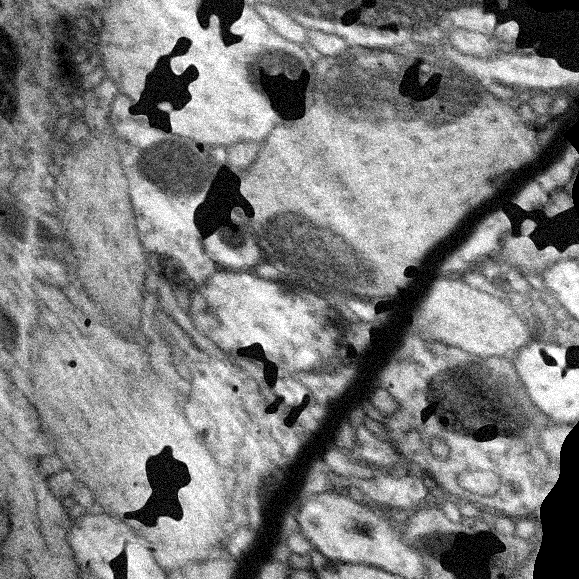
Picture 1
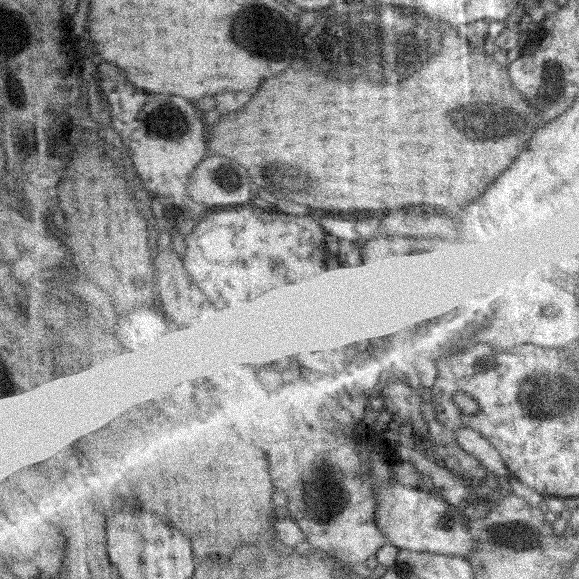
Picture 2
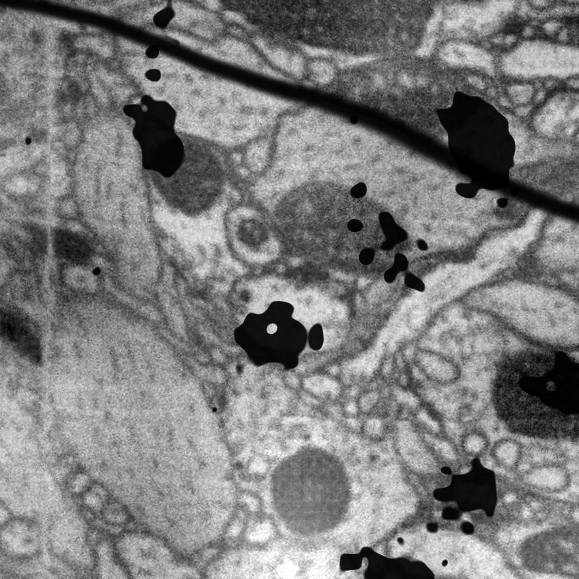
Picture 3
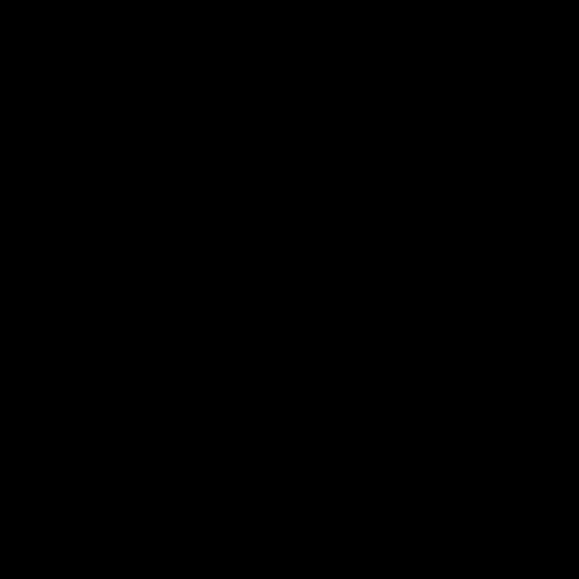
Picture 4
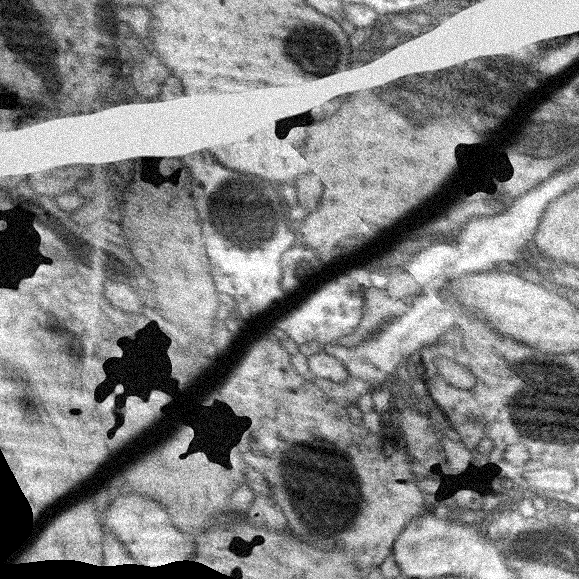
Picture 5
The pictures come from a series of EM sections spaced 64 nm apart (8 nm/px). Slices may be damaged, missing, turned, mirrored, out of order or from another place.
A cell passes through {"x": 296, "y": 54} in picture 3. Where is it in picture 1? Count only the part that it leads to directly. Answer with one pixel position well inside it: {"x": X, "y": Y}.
{"x": 289, "y": 29}

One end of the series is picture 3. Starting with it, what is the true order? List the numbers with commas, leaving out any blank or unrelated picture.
3, 5, 1, 2

